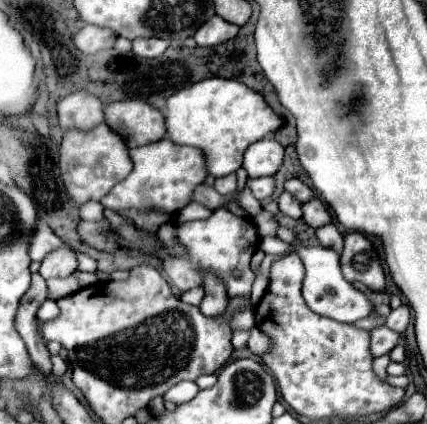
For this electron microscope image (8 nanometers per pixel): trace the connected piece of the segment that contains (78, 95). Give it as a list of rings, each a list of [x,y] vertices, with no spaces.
[[[86,91],[70,93],[58,103],[58,121],[64,131],[68,129],[88,131],[100,125],[102,119],[104,119],[102,103],[96,97],[88,95]]]

